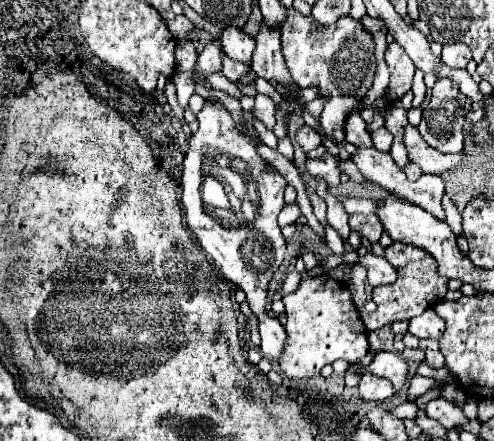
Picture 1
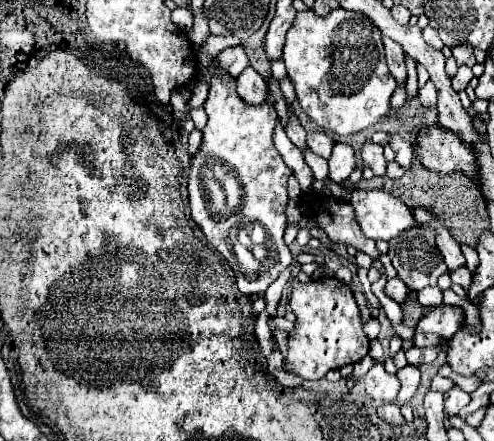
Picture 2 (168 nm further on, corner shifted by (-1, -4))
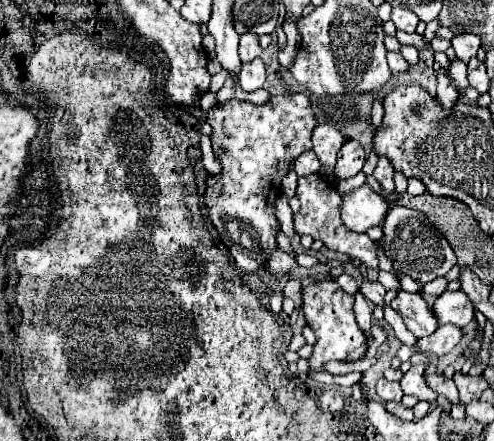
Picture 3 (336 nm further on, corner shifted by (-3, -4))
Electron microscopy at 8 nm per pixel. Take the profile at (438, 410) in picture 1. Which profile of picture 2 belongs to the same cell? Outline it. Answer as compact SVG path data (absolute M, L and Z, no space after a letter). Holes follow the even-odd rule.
M452 386L446 394L444 394L444 410L450 414L450 416L454 416L454 414L458 414L464 406L468 406L470 404L470 394L468 392L464 392L462 388L458 388L458 386Z

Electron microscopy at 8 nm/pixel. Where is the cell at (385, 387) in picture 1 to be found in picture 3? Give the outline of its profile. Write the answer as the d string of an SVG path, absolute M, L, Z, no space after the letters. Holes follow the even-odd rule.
M380 378L378 384L376 384L376 394L382 398L382 400L394 400L394 402L400 402L402 400L402 388L400 388L400 382L388 382L386 378Z

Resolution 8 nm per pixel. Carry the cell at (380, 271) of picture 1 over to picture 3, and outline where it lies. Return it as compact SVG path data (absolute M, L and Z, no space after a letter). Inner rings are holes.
M398 290L396 298L390 302L390 306L404 318L406 328L416 338L430 336L438 328L436 316L432 314L432 310L428 308L428 304L422 300L420 294Z

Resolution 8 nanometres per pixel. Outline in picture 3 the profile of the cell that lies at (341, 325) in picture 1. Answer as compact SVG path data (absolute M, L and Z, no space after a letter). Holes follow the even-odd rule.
M322 280L322 282L314 282L310 284L304 292L302 292L302 312L306 316L308 326L314 330L316 334L316 344L314 344L314 352L308 360L312 370L324 370L324 364L330 360L338 360L338 362L354 362L364 358L366 350L368 350L368 340L364 336L364 332L358 328L356 318L354 318L354 296L344 292L336 280Z

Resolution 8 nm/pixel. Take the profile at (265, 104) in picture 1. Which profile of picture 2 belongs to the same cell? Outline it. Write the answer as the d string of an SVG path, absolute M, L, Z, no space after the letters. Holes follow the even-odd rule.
M248 66L236 80L238 80L238 94L242 96L242 100L246 100L248 104L262 104L266 100L268 86L252 66Z

